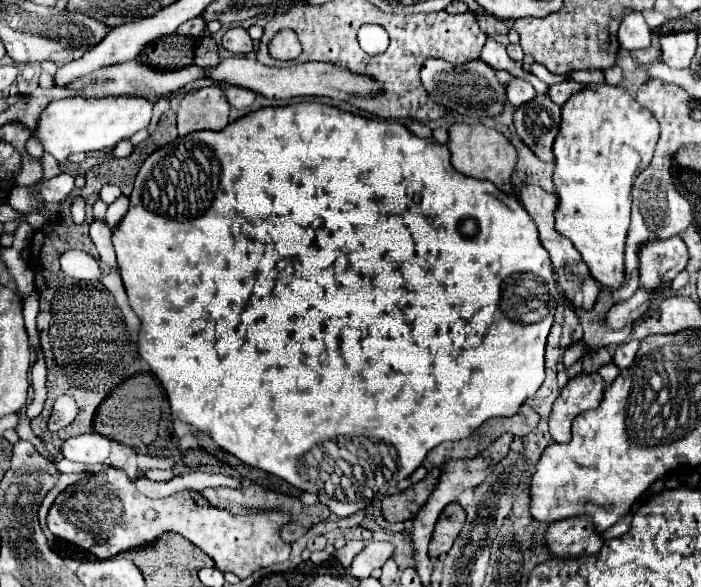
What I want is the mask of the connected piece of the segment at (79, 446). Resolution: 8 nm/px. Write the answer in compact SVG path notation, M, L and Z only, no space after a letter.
M82 433L74 435L64 441L62 445L62 455L70 461L84 463L84 465L96 465L104 463L110 455L110 439L98 433Z

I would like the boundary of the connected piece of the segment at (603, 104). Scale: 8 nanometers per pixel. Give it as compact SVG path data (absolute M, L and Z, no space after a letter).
M586 85L584 91L574 93L566 105L562 107L562 123L554 141L556 167L552 181L556 185L556 231L570 239L572 245L580 251L584 263L590 269L594 281L610 291L614 287L622 287L624 273L624 247L626 247L626 231L630 227L630 205L632 205L632 185L634 179L650 165L656 141L660 135L658 121L650 111L640 107L620 85L612 87L604 85Z

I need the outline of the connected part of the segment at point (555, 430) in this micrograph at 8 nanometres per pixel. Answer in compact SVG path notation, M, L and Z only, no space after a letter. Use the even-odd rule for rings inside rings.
M582 373L566 383L554 401L550 415L550 435L558 443L570 441L570 425L576 415L586 409L596 409L604 399L604 381L598 373Z

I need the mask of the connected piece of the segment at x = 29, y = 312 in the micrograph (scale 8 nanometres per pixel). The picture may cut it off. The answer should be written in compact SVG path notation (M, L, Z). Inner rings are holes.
M36 291L24 301L22 313L24 313L24 321L26 321L26 329L28 329L32 347L40 347L40 339L38 339L38 331L36 331L36 315L38 315L38 293Z

